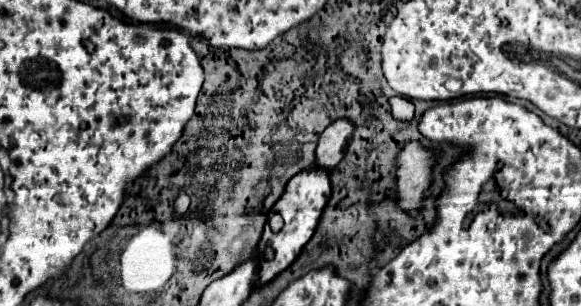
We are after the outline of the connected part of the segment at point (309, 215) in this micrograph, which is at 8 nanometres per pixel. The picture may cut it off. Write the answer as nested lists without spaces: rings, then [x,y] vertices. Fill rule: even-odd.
[[[312,165],[308,171],[300,171],[300,173],[296,173],[288,181],[284,195],[276,201],[276,205],[270,211],[270,215],[274,215],[274,213],[280,213],[282,215],[284,227],[280,231],[272,231],[270,225],[266,223],[264,233],[262,233],[262,239],[258,243],[258,247],[260,247],[260,273],[258,273],[256,285],[262,285],[262,283],[272,281],[280,271],[284,271],[296,259],[296,255],[300,253],[300,249],[304,247],[304,243],[308,243],[308,239],[312,237],[312,233],[316,229],[316,223],[320,221],[322,209],[328,203],[328,195],[332,195],[330,171],[324,171],[322,167]],[[268,245],[274,251],[274,259],[264,259],[264,255],[262,255]]]

